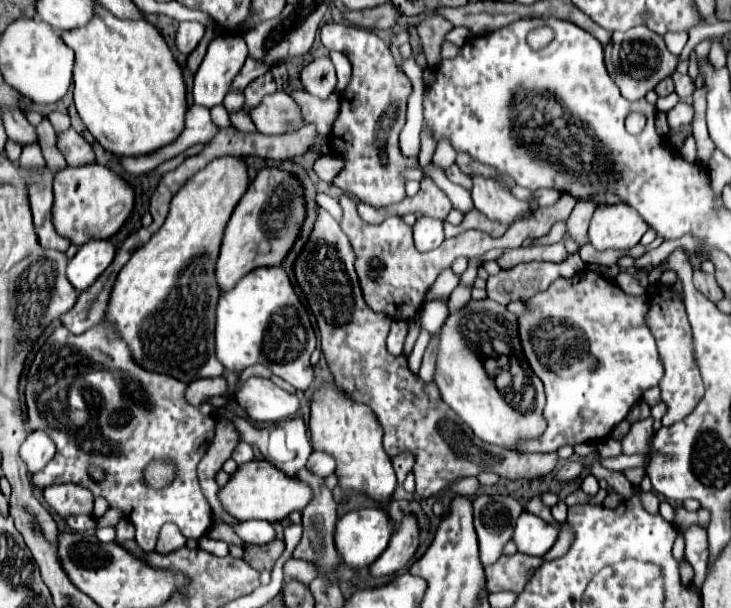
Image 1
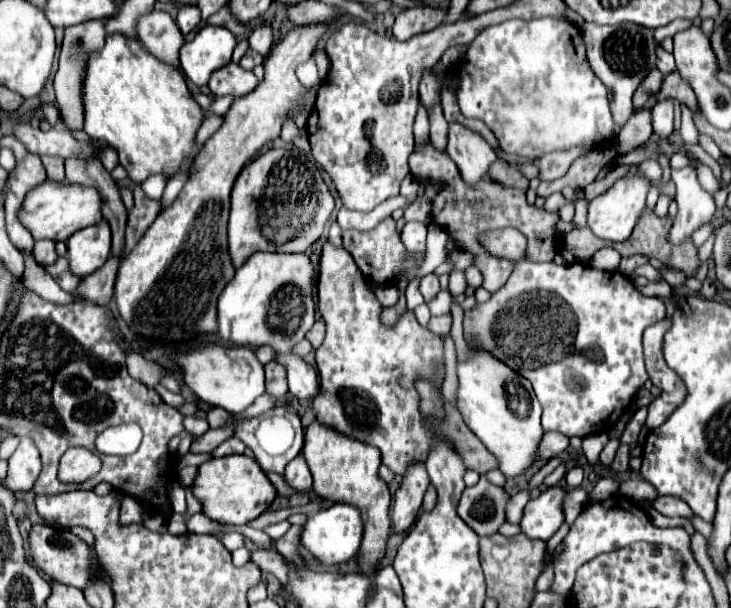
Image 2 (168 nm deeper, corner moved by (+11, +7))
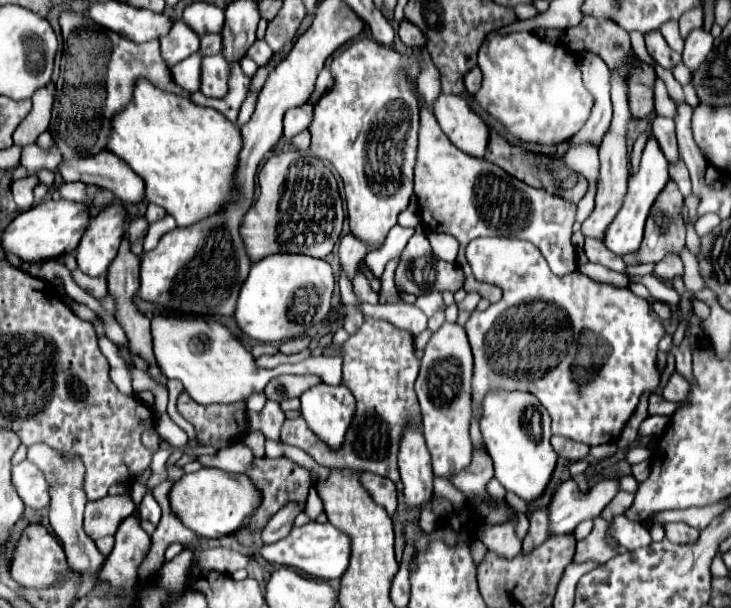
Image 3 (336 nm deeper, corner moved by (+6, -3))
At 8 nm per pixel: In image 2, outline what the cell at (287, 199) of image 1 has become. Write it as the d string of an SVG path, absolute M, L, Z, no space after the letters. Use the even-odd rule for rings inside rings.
M284 148L260 154L256 160L246 164L232 188L228 220L228 252L232 266L240 268L254 252L304 252L324 234L324 226L330 218L332 208L334 200L326 184L322 182L320 168L312 160L308 160L304 154L300 156L296 150Z

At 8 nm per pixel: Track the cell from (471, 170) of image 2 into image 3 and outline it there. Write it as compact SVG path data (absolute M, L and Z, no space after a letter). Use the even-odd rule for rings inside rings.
M439 94L433 104L433 112L441 130L459 150L475 158L485 156L489 130L463 96Z

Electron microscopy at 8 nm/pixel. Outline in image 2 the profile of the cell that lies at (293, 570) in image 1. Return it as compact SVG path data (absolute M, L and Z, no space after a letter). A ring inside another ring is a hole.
M256 550L252 552L250 560L258 564L262 572L272 572L280 580L280 584L288 582L288 564L282 554L272 552L272 550Z

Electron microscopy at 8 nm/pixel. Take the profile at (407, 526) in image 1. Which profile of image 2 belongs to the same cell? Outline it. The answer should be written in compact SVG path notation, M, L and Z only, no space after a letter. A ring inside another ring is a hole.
M412 464L408 474L404 476L400 488L394 494L394 506L390 514L390 530L392 534L406 534L418 516L418 508L422 506L424 492L430 480L424 464Z

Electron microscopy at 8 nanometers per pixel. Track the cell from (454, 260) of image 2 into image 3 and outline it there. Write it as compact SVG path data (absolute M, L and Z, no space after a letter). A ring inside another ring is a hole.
M411 236L405 250L401 252L397 270L395 270L395 284L407 292L407 294L415 294L415 296L423 296L429 292L443 292L443 290L451 290L457 292L463 286L463 272L457 270L455 264L443 262L439 258L433 256L429 240L425 236Z

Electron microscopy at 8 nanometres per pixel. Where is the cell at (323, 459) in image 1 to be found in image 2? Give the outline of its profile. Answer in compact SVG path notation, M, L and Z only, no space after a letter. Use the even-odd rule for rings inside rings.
M296 456L296 460L292 460L292 464L288 464L286 468L286 480L292 488L300 490L300 492L306 492L310 486L312 486L312 474L310 474L310 468L304 460L304 456Z

